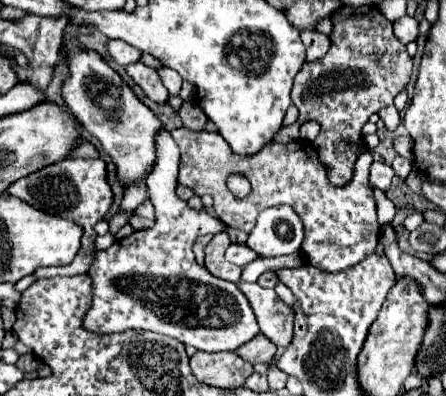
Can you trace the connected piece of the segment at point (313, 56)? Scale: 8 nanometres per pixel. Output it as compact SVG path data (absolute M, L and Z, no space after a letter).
M302 32L302 42L306 46L306 62L320 60L330 50L330 38L320 32Z

